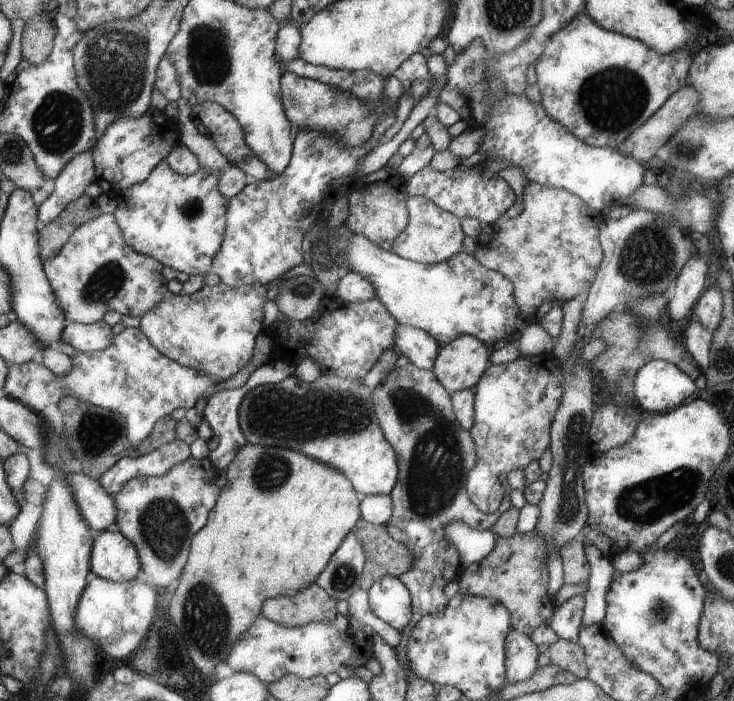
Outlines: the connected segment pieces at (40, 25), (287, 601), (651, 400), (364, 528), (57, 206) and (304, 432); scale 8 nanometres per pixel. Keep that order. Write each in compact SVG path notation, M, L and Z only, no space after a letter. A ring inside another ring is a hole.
M48 15L34 16L26 21L22 34L22 57L35 65L46 63L55 47L54 24L48 24Z
M314 583L293 597L279 596L266 600L261 615L285 627L332 622L336 619L336 601L323 587Z
M661 359L646 362L636 372L634 388L636 405L642 413L653 414L676 409L696 392L694 378Z
M361 519L351 532L360 540L366 562L360 586L367 591L375 582L388 575L398 577L412 570L415 558L403 543L393 540L387 528Z
M93 148L72 158L50 186L50 196L39 208L39 227L55 221L71 202L84 196L84 190L97 180Z
M398 346L387 349L375 363L371 373L365 378L340 378L334 373L324 373L313 383L300 381L296 374L287 376L281 383L265 384L254 387L246 393L238 407L238 423L244 437L252 445L264 447L281 447L300 452L309 458L318 458L327 466L335 468L347 476L355 486L355 490L366 495L389 495L398 485L399 458L395 448L383 434L379 420L372 404L372 394L398 364L402 357Z

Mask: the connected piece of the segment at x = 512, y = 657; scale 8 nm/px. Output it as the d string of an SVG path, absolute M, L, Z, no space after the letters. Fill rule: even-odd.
M512 629L507 636L507 682L514 684L530 680L536 669L538 654L537 643L528 635Z

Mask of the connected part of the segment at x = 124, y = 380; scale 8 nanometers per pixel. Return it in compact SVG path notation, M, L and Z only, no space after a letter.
M125 328L113 338L112 344L103 351L78 351L74 354L72 368L64 374L56 374L49 367L42 365L37 359L25 363L10 365L7 374L6 389L8 396L31 407L33 411L41 415L42 410L50 404L58 404L66 396L72 396L84 402L104 407L115 413L123 414L127 418L128 441L133 446L139 446L152 432L154 424L171 414L176 408L192 408L200 397L214 394L214 384L219 383L205 375L203 371L197 371L192 367L168 358L164 355L143 333L140 328Z

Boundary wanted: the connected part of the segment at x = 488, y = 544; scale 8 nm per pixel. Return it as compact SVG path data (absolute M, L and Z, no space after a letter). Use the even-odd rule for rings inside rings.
M460 520L444 526L444 534L455 544L465 567L488 556L496 546L497 536L491 529L475 530Z

